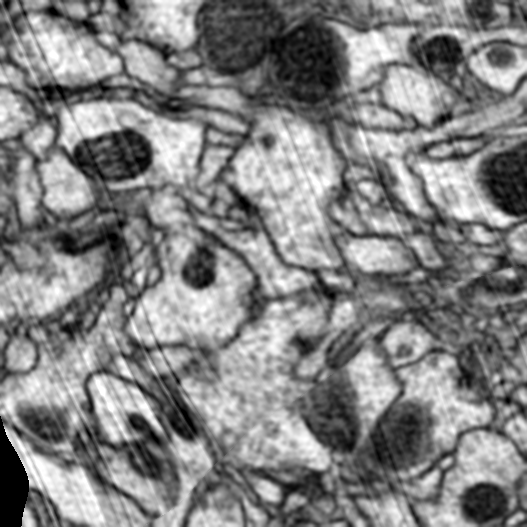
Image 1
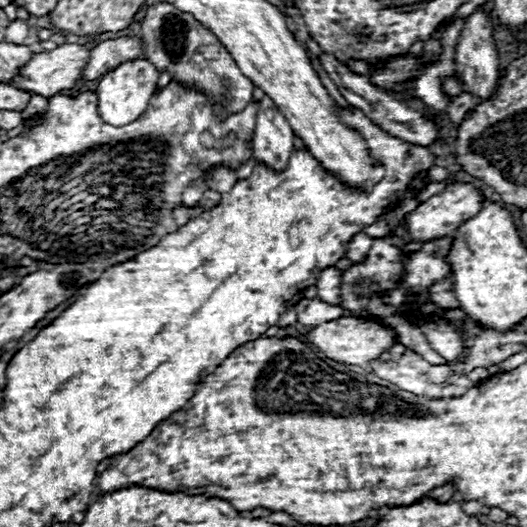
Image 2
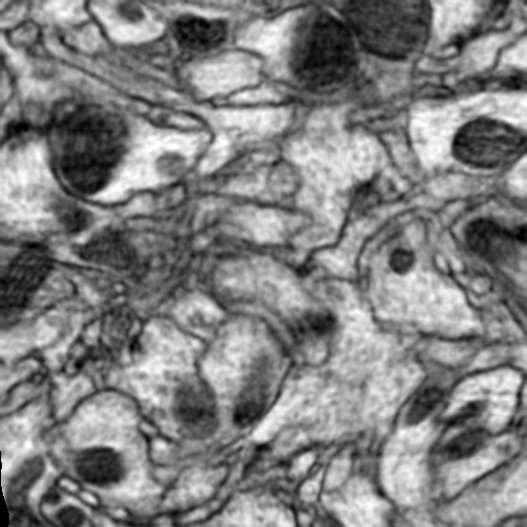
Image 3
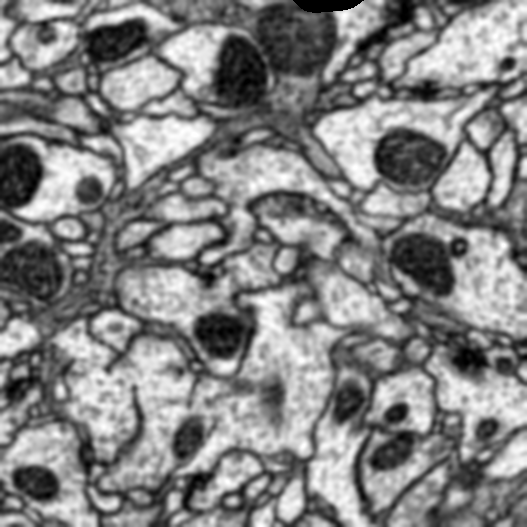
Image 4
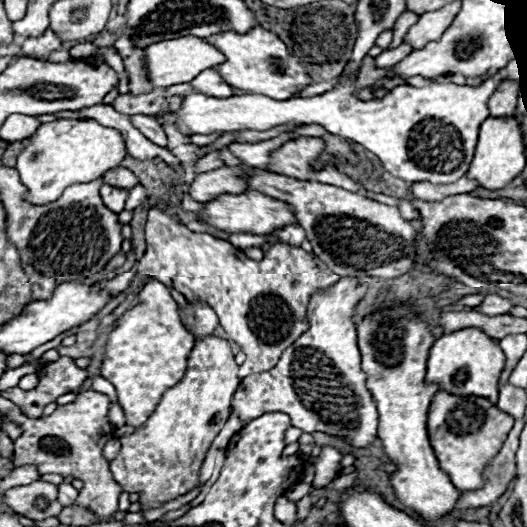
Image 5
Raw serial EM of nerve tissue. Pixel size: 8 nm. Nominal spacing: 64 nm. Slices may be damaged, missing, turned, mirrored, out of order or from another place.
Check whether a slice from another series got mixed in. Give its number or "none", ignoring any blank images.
2

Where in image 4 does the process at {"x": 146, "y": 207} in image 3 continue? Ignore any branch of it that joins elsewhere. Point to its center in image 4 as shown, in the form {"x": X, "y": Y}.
{"x": 72, "y": 228}

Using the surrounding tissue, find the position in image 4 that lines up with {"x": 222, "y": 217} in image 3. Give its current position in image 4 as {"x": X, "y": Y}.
{"x": 133, "y": 243}

